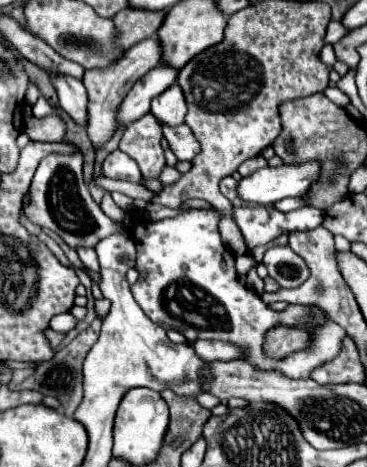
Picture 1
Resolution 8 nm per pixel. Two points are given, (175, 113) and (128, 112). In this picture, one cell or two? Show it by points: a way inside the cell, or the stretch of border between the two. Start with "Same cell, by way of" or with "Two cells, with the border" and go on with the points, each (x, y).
Two cells, with the border (150, 114), (152, 100), (154, 100), (155, 97), (161, 95), (161, 93), (166, 92), (167, 89), (171, 88), (171, 85), (174, 85), (177, 82)

